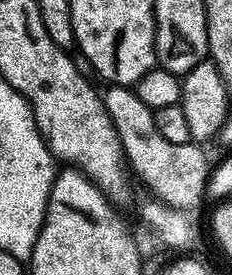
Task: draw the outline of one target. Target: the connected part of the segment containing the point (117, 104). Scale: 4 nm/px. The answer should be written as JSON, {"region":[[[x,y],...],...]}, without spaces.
{"region":[[[110,85],[102,95],[102,104],[106,107],[108,117],[120,137],[122,154],[129,170],[147,187],[145,189],[153,198],[179,210],[200,208],[202,199],[207,198],[206,182],[210,179],[212,163],[206,160],[206,155],[199,144],[191,141],[184,145],[176,145],[167,141],[158,130],[151,107],[140,101],[137,90],[129,87]]]}

